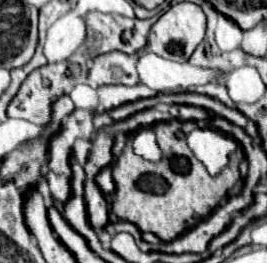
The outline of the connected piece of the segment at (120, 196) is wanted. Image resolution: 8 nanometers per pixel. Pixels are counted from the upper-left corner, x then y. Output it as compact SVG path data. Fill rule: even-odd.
M163 121L163 123L157 123L151 127L155 131L157 143L163 151L161 161L151 163L139 155L135 155L131 149L131 141L127 139L127 143L121 151L121 157L111 165L111 175L115 181L115 201L111 203L111 211L119 219L137 225L139 231L149 231L149 233L157 235L161 241L171 241L177 235L181 235L183 231L191 229L201 219L205 219L209 215L209 211L215 205L219 205L221 197L225 197L227 191L241 177L239 175L239 161L243 159L241 149L231 153L229 165L217 177L211 177L205 171L205 167L197 161L193 151L187 147L187 143L179 141L175 137L175 131L179 131L179 125L181 125L179 121ZM143 175L163 177L167 181L167 191L161 195L151 193L151 191L143 191L141 183L139 183Z

